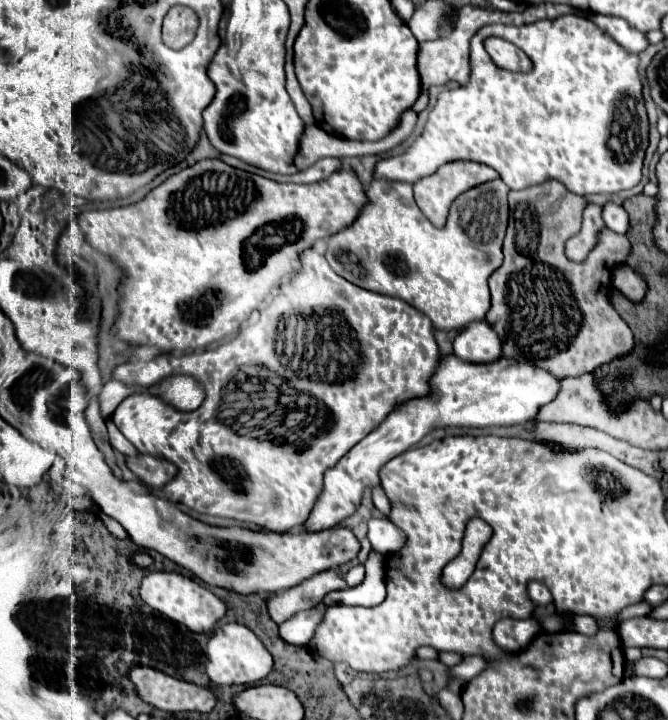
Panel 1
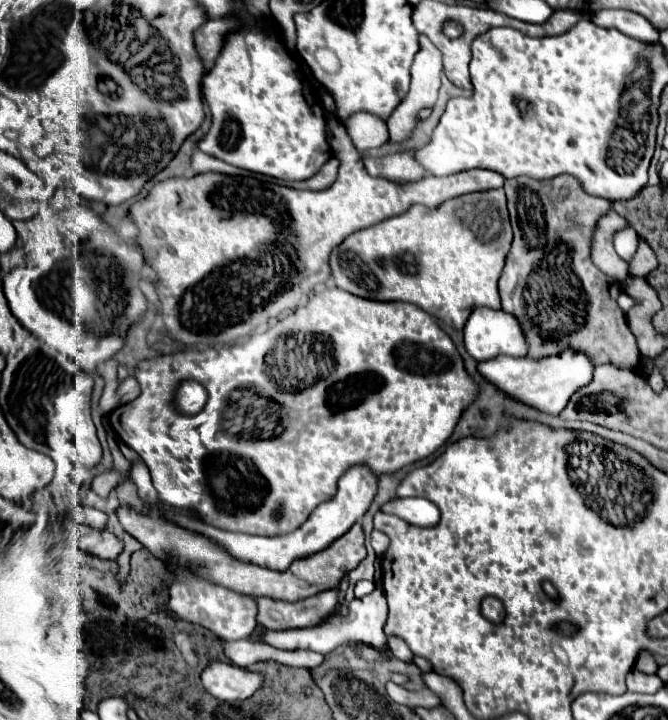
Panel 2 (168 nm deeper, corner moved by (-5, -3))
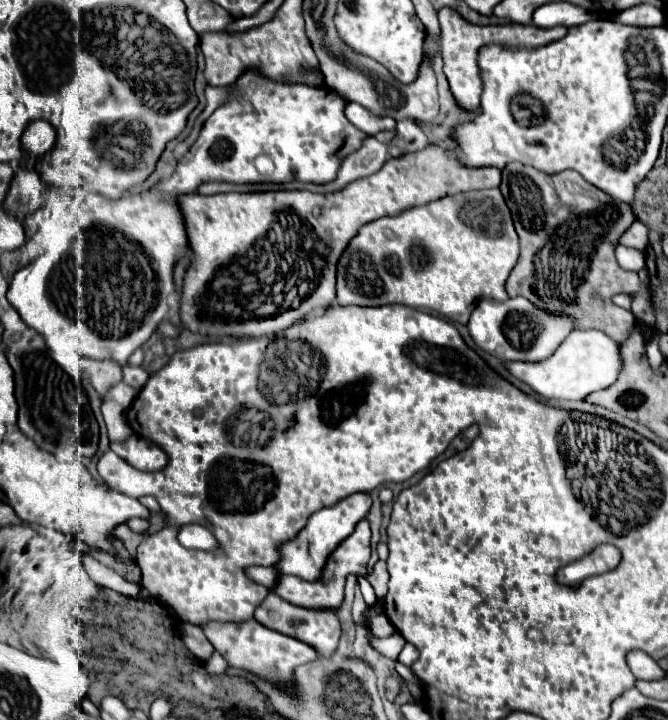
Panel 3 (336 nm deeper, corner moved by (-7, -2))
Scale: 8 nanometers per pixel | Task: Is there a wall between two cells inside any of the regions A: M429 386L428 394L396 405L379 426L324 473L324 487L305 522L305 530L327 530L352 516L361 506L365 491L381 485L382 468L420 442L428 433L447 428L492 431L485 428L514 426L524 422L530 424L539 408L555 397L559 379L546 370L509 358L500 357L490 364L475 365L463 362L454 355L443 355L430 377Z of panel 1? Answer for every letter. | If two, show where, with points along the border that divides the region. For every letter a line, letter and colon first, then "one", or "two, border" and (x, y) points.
A: one

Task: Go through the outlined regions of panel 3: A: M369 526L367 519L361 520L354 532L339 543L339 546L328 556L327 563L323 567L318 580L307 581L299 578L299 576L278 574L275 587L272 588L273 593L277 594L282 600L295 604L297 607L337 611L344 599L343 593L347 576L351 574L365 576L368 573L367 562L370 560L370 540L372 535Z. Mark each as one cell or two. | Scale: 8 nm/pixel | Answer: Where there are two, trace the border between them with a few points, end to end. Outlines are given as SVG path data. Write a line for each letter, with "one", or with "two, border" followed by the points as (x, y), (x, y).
A: one

